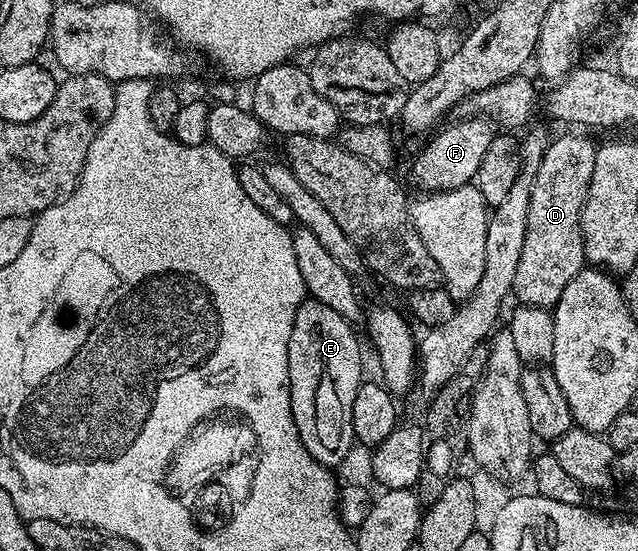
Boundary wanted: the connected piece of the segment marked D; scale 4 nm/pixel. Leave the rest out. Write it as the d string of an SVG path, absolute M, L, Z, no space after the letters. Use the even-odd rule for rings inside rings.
M566 131L563 137L555 136L551 140L549 147L544 151L544 159L540 163L540 171L536 171L536 179L532 183L532 199L528 199L528 231L524 231L524 248L520 250L520 264L516 267L516 279L514 280L513 296L517 298L521 304L531 305L532 307L540 307L541 309L553 310L554 304L560 299L560 295L564 295L564 287L568 287L568 283L572 283L572 279L576 279L576 275L587 264L584 255L584 243L582 242L582 208L586 202L586 192L588 191L588 183L592 179L592 167L596 163L596 155L598 154L595 142L590 142L588 138L581 137L581 132Z

